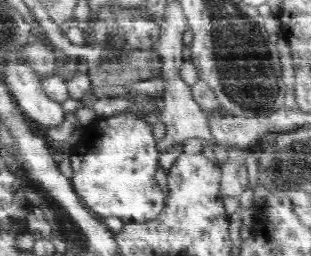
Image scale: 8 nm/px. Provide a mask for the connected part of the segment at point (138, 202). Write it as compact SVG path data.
M122 112L114 114L113 116L97 118L93 122L93 135L90 140L83 140L81 143L75 145L75 148L70 155L70 162L73 168L73 176L71 176L71 183L75 193L81 198L85 207L89 208L95 215L101 217L117 216L124 224L143 224L146 221L153 220L160 213L162 213L165 206L165 192L161 190L158 183L155 180L155 174L159 164L159 158L161 153L157 151L158 147L155 143L155 136L153 135L152 124L147 123L144 119L141 119L144 114L133 113L133 112Z

